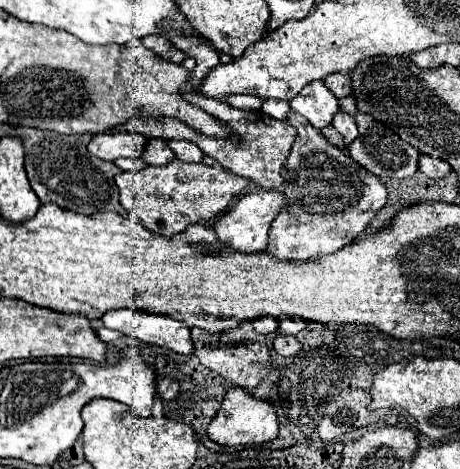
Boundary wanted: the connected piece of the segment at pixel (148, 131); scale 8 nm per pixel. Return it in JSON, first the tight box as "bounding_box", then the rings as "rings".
{"bounding_box":[122,91,296,189],"rings":[[[182,91],[182,97],[186,101],[190,101],[192,105],[200,107],[202,111],[210,113],[212,117],[224,121],[234,133],[236,139],[216,139],[216,137],[206,137],[198,131],[192,131],[190,127],[186,127],[182,121],[178,119],[130,119],[126,125],[122,125],[122,131],[136,131],[142,133],[146,137],[160,137],[160,139],[186,139],[196,143],[206,155],[214,157],[222,167],[226,167],[228,171],[246,177],[254,183],[258,183],[264,189],[280,189],[284,185],[284,177],[282,177],[282,167],[290,155],[290,147],[292,141],[296,137],[294,127],[290,127],[286,121],[278,121],[270,115],[266,115],[264,111],[242,111],[242,109],[234,109],[226,103],[220,103],[216,99],[198,95],[194,91]]]}

